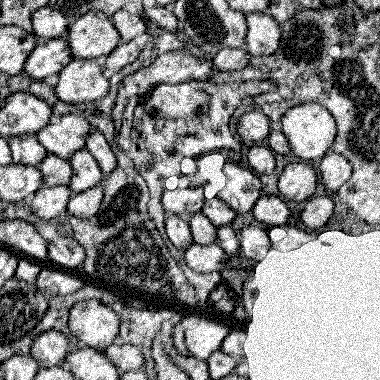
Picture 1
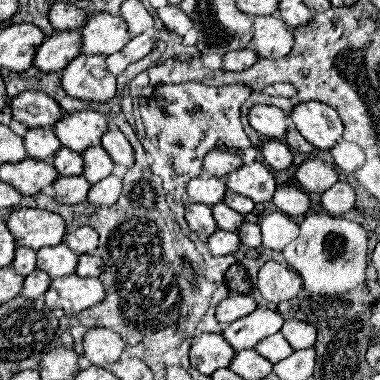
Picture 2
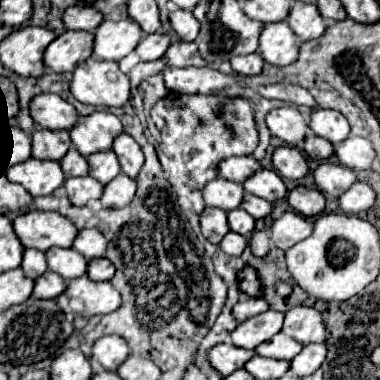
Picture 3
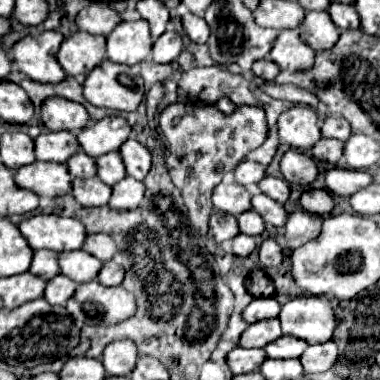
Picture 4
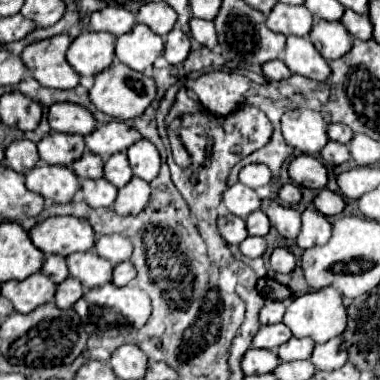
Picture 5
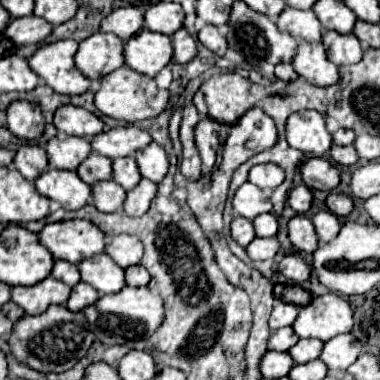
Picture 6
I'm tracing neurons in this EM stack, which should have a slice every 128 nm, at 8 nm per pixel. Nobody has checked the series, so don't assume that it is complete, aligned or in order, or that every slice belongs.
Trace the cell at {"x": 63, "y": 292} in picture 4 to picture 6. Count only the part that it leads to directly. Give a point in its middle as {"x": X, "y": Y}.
{"x": 81, "y": 296}

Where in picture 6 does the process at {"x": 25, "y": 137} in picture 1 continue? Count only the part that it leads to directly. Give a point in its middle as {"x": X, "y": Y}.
{"x": 67, "y": 153}

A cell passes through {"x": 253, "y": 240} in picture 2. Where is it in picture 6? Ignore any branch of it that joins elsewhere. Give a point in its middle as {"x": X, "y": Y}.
{"x": 297, "y": 269}

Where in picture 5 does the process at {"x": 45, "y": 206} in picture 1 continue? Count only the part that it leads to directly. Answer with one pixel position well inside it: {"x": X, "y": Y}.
{"x": 99, "y": 194}

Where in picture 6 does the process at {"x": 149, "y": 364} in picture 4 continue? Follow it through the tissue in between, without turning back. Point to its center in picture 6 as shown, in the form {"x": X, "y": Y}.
{"x": 167, "y": 378}

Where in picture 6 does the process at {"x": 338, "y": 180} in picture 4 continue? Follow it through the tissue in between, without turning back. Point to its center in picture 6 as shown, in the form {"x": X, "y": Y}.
{"x": 375, "y": 177}

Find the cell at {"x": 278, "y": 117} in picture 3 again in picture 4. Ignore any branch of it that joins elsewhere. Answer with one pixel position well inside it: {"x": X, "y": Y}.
{"x": 298, "y": 127}

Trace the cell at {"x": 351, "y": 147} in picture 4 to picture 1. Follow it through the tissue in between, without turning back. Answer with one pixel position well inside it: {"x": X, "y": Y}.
{"x": 335, "y": 170}

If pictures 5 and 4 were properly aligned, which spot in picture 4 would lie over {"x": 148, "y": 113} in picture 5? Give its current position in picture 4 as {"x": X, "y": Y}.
{"x": 148, "y": 113}

